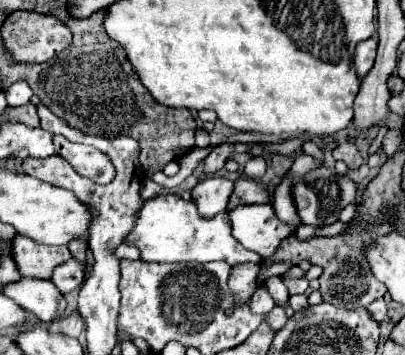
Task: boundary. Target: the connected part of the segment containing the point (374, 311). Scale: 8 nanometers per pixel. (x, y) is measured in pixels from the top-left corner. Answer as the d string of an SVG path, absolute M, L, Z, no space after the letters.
M384 298L374 300L374 302L368 306L368 312L372 314L372 318L374 318L376 322L382 322L382 320L386 318L386 302L384 302Z

